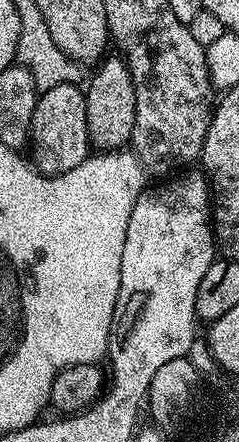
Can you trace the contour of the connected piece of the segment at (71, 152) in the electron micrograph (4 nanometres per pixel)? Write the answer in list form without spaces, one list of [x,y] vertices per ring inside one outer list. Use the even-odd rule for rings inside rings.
[[[61,83],[61,87],[40,92],[39,102],[33,107],[29,130],[30,160],[40,173],[56,177],[58,173],[73,171],[73,167],[77,167],[77,163],[81,163],[89,155],[86,98],[86,92],[79,85],[69,83]]]

